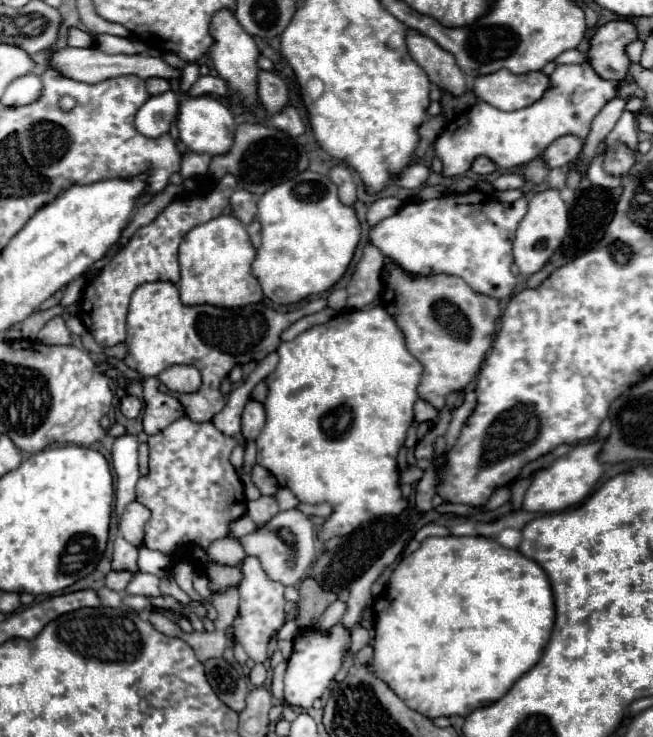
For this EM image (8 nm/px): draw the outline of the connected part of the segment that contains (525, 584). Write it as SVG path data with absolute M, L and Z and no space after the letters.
M445 535L445 537L427 537L421 547L411 553L409 557L401 559L395 571L389 577L387 589L383 597L379 597L373 605L375 611L375 639L373 639L373 671L379 679L383 679L399 699L407 703L409 709L423 713L425 717L451 717L451 715L467 715L475 711L477 707L485 707L489 703L495 703L499 697L511 689L511 685L527 673L543 655L543 649L551 637L553 621L555 621L555 605L553 605L553 593L551 585L547 581L547 575L543 569L521 555L517 549L507 549L499 545L495 539L481 537L481 535L471 535L471 537L455 537L455 535Z

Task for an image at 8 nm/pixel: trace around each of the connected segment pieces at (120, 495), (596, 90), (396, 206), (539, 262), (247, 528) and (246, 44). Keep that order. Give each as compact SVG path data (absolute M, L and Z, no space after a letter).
M121 435L113 443L113 467L117 475L117 503L115 513L121 517L127 503L135 499L135 483L139 479L139 463L137 463L137 435Z
M587 63L557 65L549 77L549 87L533 105L517 111L501 111L487 103L475 103L467 113L453 119L435 141L435 155L443 163L443 177L465 175L477 157L489 157L503 169L519 167L537 159L555 139L573 135L585 139L593 117L601 107L617 97L617 85L601 79Z
M385 197L385 199L377 199L371 207L369 207L369 211L367 211L367 221L369 221L369 225L373 227L375 223L379 223L381 219L385 219L385 217L391 217L393 213L397 213L399 209L401 209L401 201L399 199L395 199L395 197Z
M547 189L547 191L539 191L531 197L529 201L529 209L527 215L523 217L523 221L519 223L517 235L513 239L513 259L515 265L519 267L519 271L529 277L533 273L537 273L547 259L553 255L553 251L561 245L561 241L567 235L567 227L569 227L569 217L567 217L567 205L561 199L557 189Z
M245 515L245 517L241 517L239 521L235 521L235 525L231 525L231 535L233 535L235 539L241 539L241 537L245 537L245 535L249 535L249 533L257 533L261 527L263 527L263 525L253 523L253 519Z
M219 9L213 15L211 25L209 25L209 33L213 39L213 45L209 47L209 55L211 55L211 61L213 61L219 77L227 81L229 91L231 91L231 99L235 103L245 101L249 105L259 103L259 97L257 97L257 71L259 71L257 57L259 57L259 51L257 51L253 37L243 31L243 27L235 21L235 17L229 9Z

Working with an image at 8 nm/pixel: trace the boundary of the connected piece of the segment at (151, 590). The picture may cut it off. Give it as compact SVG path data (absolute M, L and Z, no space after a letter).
M137 573L131 579L131 583L127 585L125 593L127 595L145 595L145 597L161 595L161 591L159 591L159 577L147 575L147 573Z

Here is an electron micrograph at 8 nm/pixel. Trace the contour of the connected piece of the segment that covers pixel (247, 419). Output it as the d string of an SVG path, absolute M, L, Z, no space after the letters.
M249 399L245 403L245 409L243 409L243 419L241 419L241 425L243 425L243 437L247 441L255 439L263 425L265 425L265 407L261 401L257 399Z

